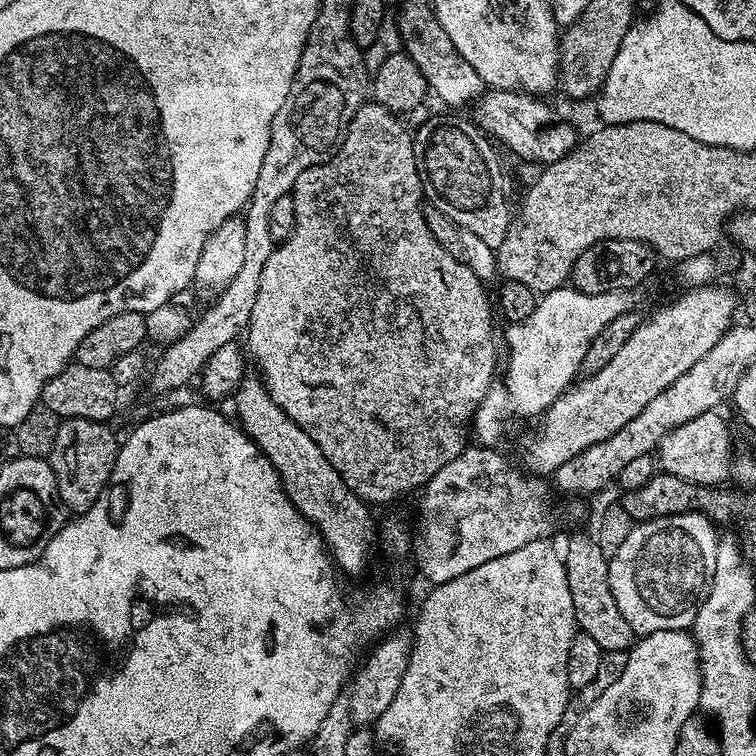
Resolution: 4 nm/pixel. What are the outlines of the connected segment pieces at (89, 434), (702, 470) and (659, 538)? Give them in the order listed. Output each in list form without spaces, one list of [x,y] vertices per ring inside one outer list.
[[[86,418],[61,419],[58,435],[54,437],[54,450],[46,457],[58,482],[58,494],[69,513],[79,514],[90,510],[104,492],[114,470],[118,451],[118,436],[108,429],[103,420]]]
[[[713,410],[706,414],[698,414],[688,422],[670,430],[666,438],[662,438],[658,449],[658,464],[663,471],[693,484],[720,486],[730,476],[734,463],[732,440],[728,437],[728,424],[720,417],[719,411]]]
[[[695,510],[633,523],[630,534],[626,534],[626,542],[618,546],[618,550],[608,561],[610,590],[614,590],[614,602],[618,602],[618,610],[622,610],[622,618],[630,622],[633,633],[691,629],[700,609],[700,602],[714,578],[718,543],[715,527],[717,525],[709,517]]]

